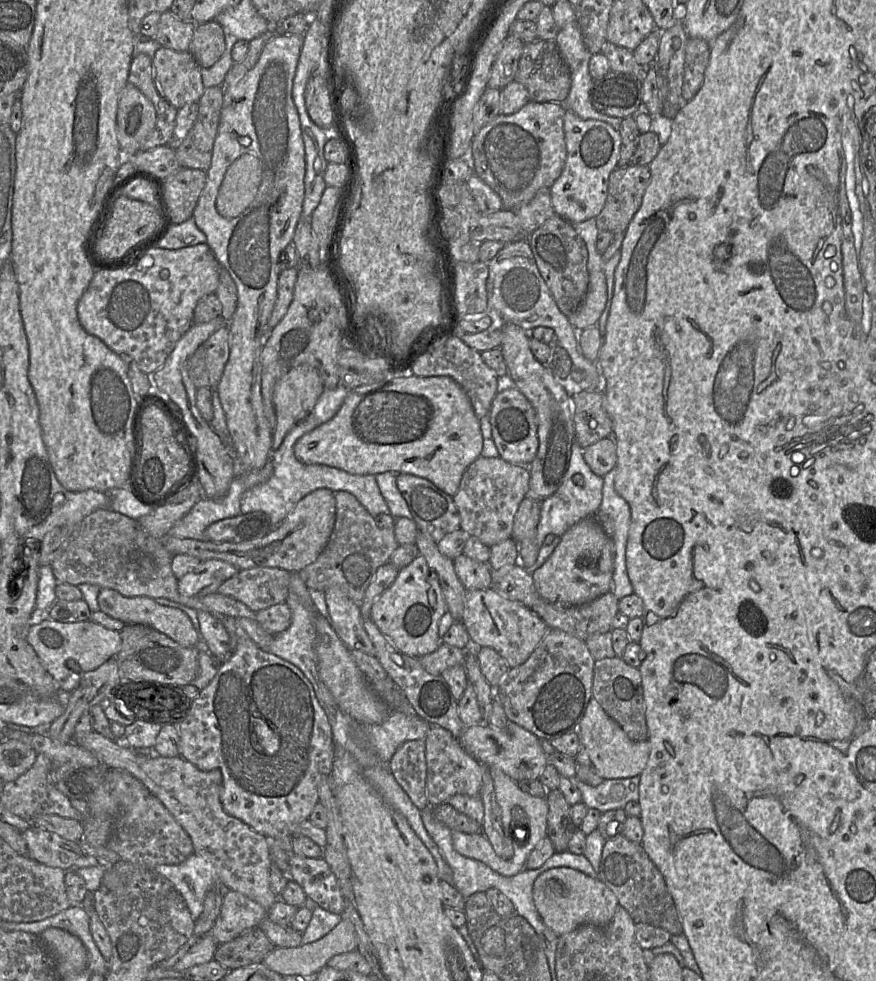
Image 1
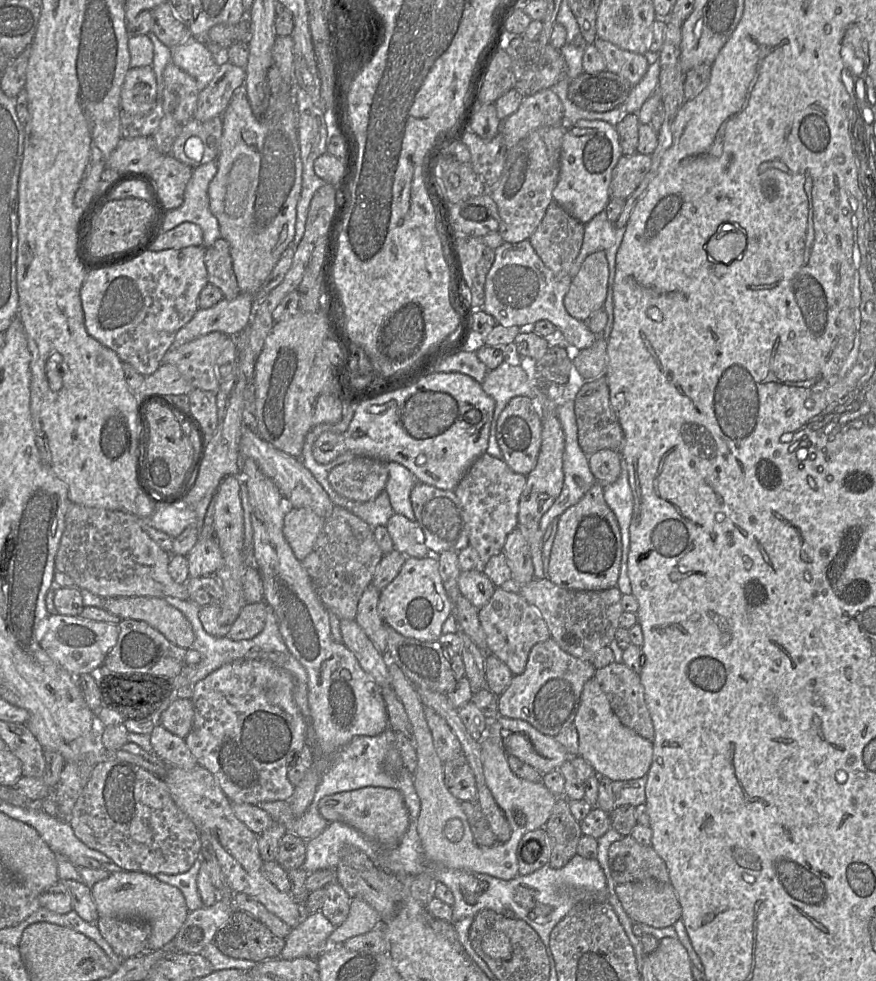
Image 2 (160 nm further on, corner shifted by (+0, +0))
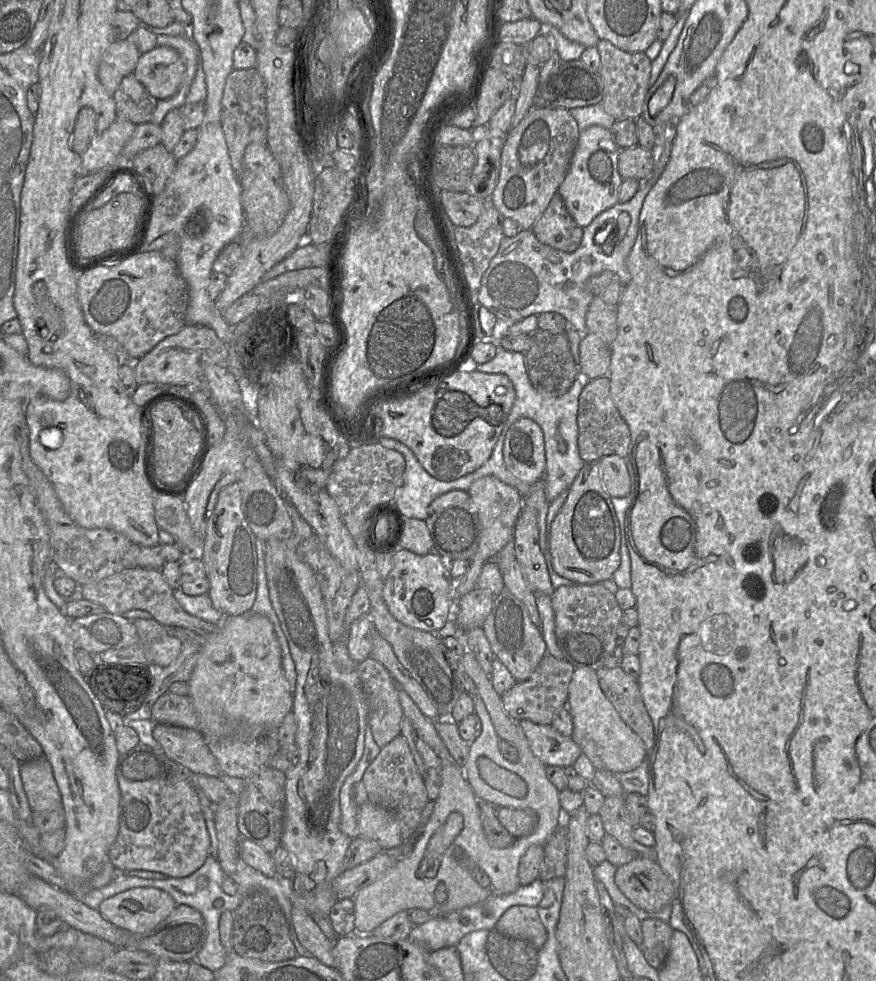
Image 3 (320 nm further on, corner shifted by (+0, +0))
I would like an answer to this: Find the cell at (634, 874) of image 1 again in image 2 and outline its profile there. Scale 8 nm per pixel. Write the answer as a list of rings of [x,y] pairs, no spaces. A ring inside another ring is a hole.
[[[626,836],[608,849],[608,867],[616,885],[640,882],[649,878],[670,882],[668,869],[651,845],[643,846]]]

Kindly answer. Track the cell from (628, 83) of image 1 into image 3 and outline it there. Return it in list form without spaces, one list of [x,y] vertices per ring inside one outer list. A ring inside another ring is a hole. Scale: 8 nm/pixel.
[[[581,60],[561,61],[558,69],[550,75],[549,79],[546,82],[539,83],[539,78],[538,78],[538,89],[534,97],[534,107],[564,108],[564,109],[570,110],[572,108],[574,109],[579,107],[588,107],[588,106],[600,104],[601,101],[603,100],[603,97],[604,97],[604,85],[598,72],[593,72],[590,69],[588,69],[582,63]]]

